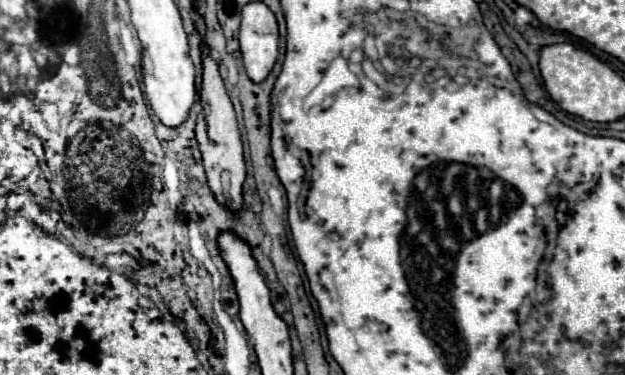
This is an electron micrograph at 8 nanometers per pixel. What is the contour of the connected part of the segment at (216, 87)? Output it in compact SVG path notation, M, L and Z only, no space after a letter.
M206 43L200 45L202 53L202 85L200 85L200 105L202 111L198 113L196 119L196 141L204 159L204 169L208 177L208 185L224 207L230 211L238 211L242 207L242 183L246 177L246 165L242 157L242 141L240 141L240 131L234 115L234 107L230 103L230 97L226 93L224 81L218 73L218 65L210 55L210 47Z

